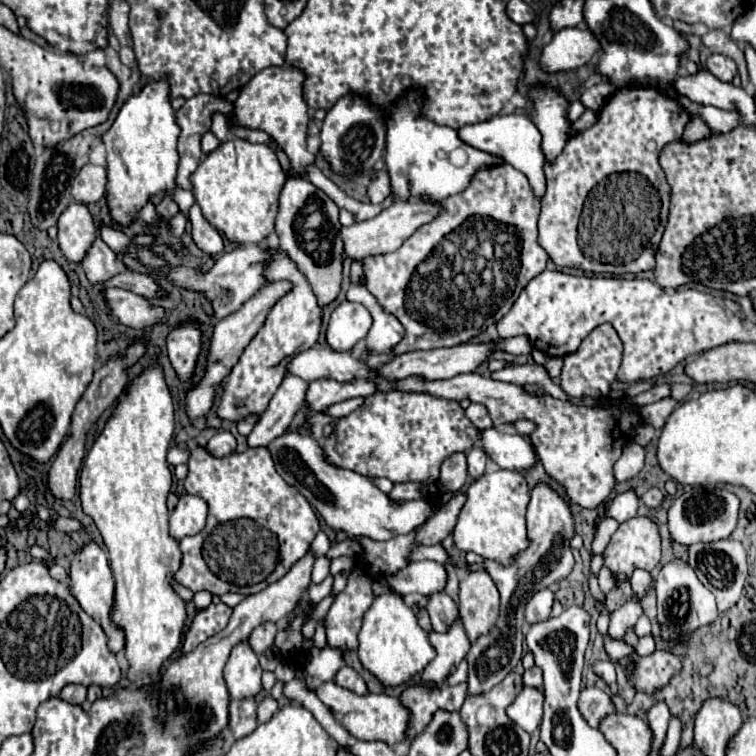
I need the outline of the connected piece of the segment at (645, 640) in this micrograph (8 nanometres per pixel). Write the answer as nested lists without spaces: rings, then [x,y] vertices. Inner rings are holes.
[[[653,635],[641,637],[641,639],[639,639],[639,645],[635,647],[635,651],[637,651],[639,655],[649,655],[649,653],[653,653],[653,651],[655,651],[655,637],[653,637]]]

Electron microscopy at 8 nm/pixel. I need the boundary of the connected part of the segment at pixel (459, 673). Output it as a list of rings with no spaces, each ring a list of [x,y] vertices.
[[[465,661],[447,677],[447,685],[457,685],[463,681],[467,681],[467,663]]]

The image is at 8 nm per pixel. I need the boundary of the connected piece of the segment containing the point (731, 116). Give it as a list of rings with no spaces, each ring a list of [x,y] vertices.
[[[685,105],[685,109],[693,115],[693,113],[701,113],[703,121],[711,127],[713,133],[721,133],[721,131],[731,131],[733,127],[737,127],[739,113],[735,111],[723,111],[717,107],[705,107],[705,105]]]

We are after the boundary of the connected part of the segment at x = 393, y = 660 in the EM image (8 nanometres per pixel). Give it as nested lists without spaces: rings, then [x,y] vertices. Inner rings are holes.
[[[387,591],[375,597],[369,611],[363,615],[363,625],[359,631],[357,655],[365,669],[377,675],[385,685],[397,687],[411,681],[425,665],[435,657],[435,649],[429,643],[427,633],[419,627],[413,609],[405,603],[403,595]]]

